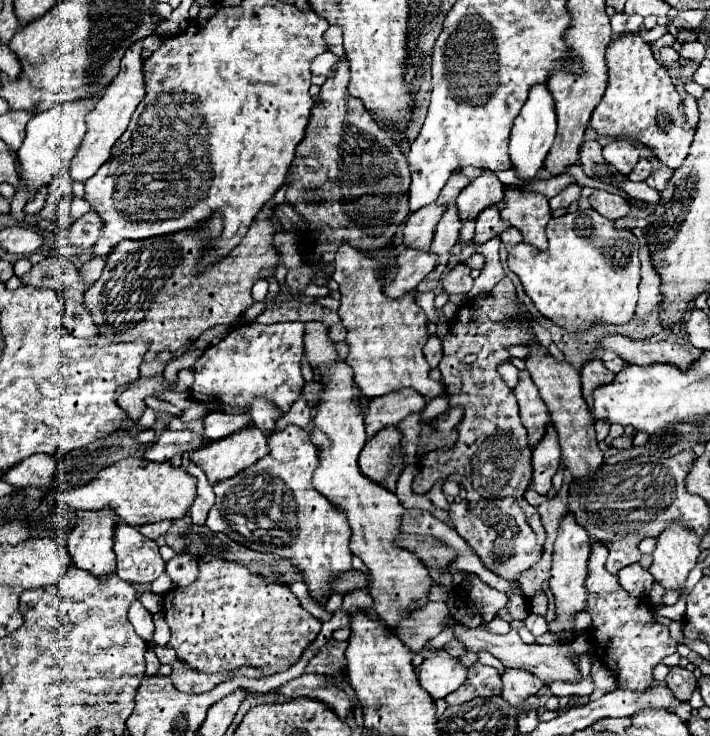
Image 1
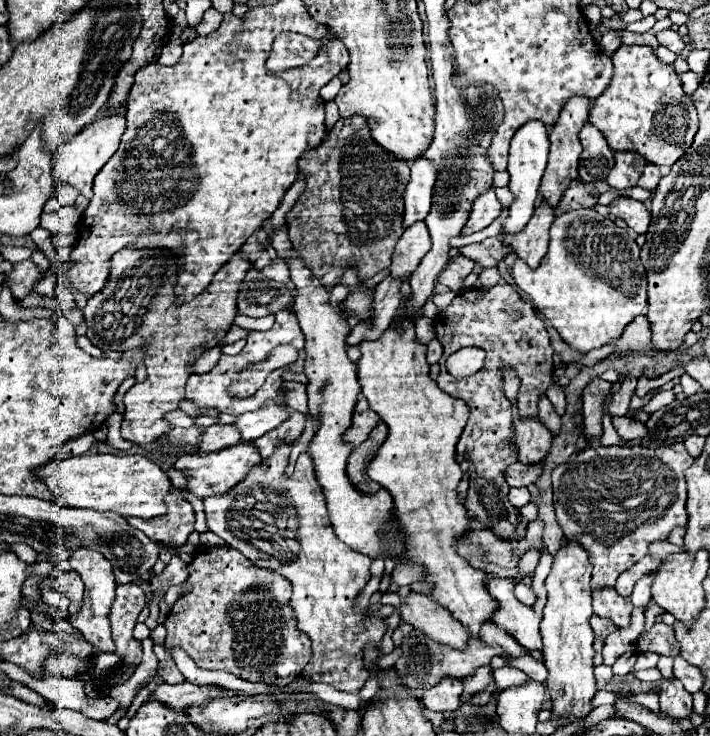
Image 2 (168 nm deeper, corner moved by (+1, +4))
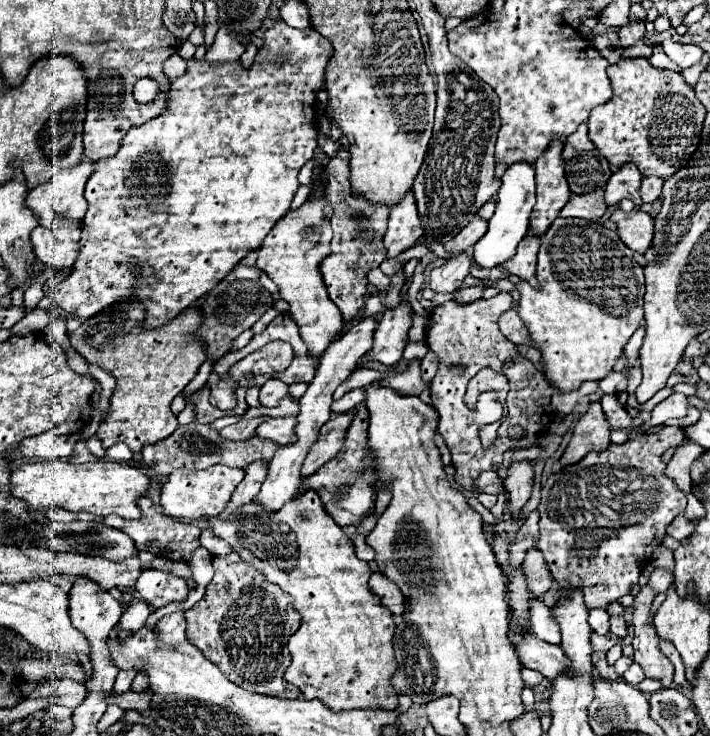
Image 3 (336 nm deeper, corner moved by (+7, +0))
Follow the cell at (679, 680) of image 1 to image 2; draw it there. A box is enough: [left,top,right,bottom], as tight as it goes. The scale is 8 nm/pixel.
[659,679,693,719]

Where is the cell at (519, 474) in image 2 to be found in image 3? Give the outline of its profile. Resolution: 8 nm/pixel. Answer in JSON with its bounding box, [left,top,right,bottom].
[477,471,505,495]

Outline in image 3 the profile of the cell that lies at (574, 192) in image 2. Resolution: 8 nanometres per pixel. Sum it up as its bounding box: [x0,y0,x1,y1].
[561,189,607,221]

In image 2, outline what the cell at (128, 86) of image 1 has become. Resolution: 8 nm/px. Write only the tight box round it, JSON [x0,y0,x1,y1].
[53,107,125,199]

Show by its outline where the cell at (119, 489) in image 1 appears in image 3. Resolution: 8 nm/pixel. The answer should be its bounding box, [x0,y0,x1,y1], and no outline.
[11,461,149,519]

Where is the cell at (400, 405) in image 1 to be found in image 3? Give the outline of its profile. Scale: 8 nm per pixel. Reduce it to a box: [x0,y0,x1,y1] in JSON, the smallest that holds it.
[301,411,355,475]

